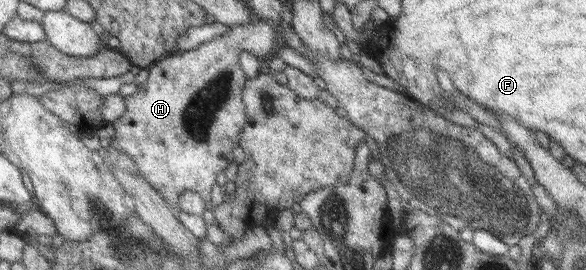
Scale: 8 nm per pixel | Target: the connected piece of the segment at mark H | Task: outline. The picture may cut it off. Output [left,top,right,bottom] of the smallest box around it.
[108,20,280,210]

